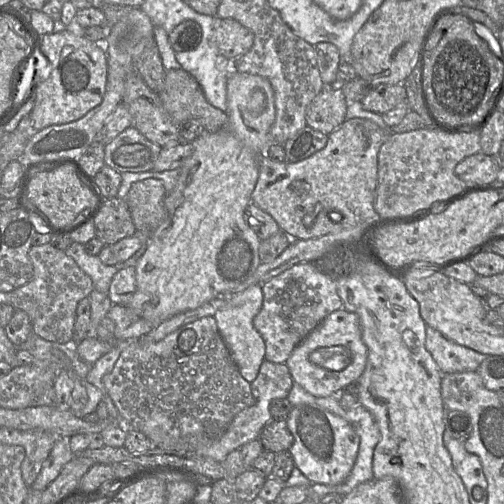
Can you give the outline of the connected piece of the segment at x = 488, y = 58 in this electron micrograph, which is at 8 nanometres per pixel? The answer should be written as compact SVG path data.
M451 12L441 13L433 23L426 39L423 44L422 56L423 56L423 70L422 79L423 87L426 93L426 99L428 106L434 115L434 117L439 121L441 125L452 130L464 130L464 129L478 129L480 128L493 109L493 102L495 94L501 84L502 80L502 62L501 59L494 55L494 51L491 49L489 43L480 37L473 26L474 21L461 14L454 14Z

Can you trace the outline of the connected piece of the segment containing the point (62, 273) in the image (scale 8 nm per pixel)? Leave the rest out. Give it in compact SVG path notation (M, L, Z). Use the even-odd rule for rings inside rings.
M51 243L32 246L28 257L34 267L34 277L11 291L11 305L28 314L32 330L39 337L53 343L72 345L77 305L80 300L89 297L93 282L71 257Z

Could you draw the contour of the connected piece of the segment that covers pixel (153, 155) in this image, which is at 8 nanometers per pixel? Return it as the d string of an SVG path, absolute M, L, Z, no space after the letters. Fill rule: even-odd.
M130 126L105 145L104 162L119 173L151 171L161 149Z

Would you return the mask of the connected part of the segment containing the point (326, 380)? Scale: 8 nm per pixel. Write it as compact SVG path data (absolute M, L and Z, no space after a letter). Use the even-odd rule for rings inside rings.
M341 308L327 315L293 350L285 363L293 381L317 398L330 396L357 382L365 369L367 356L358 315Z

